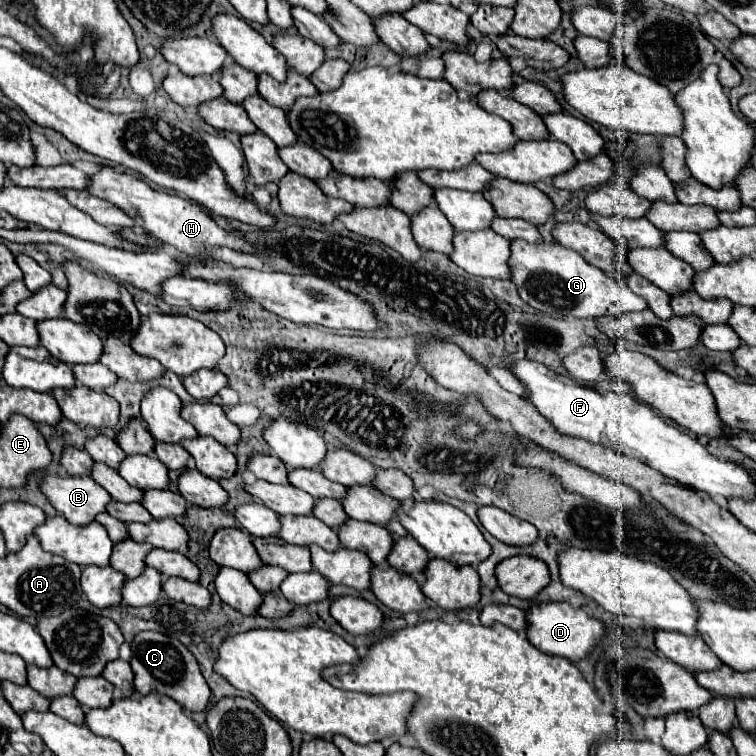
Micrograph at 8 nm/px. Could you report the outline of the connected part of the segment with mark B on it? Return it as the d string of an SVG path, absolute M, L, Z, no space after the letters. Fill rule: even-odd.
M44 475L40 481L40 491L46 495L50 505L74 525L86 525L94 521L98 513L106 511L106 505L112 499L88 475Z

